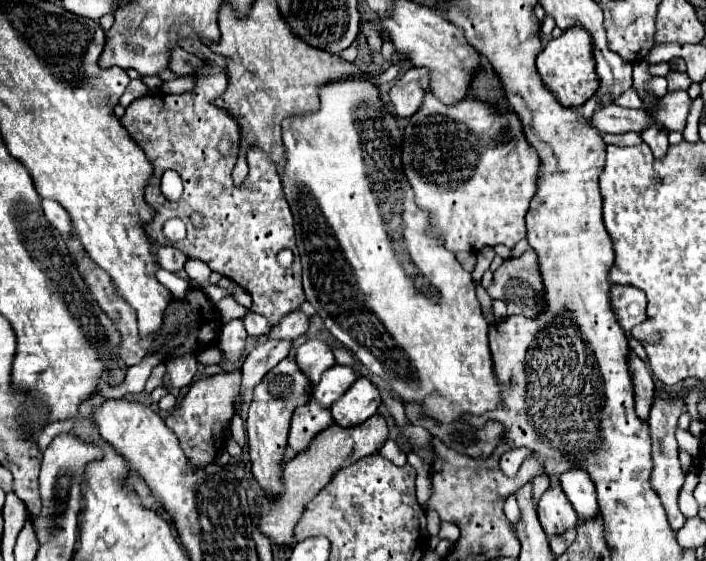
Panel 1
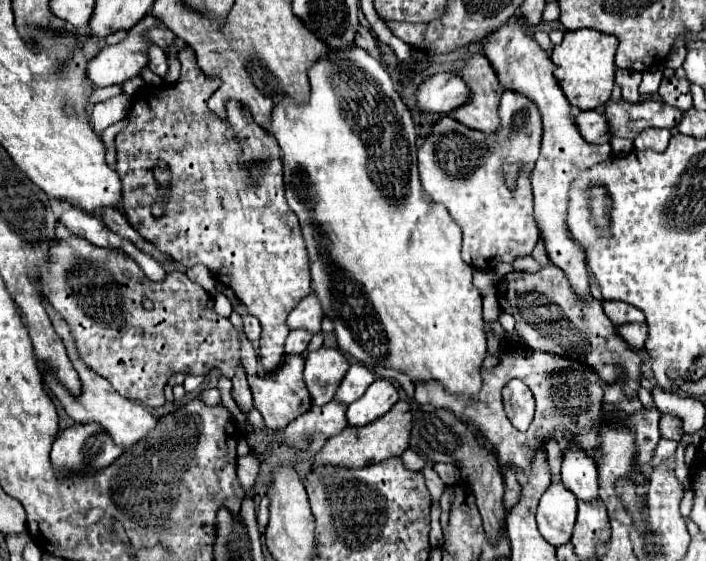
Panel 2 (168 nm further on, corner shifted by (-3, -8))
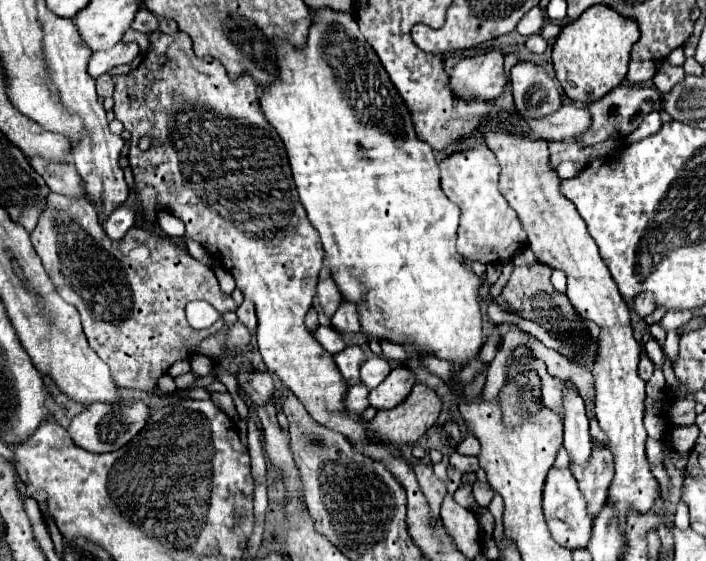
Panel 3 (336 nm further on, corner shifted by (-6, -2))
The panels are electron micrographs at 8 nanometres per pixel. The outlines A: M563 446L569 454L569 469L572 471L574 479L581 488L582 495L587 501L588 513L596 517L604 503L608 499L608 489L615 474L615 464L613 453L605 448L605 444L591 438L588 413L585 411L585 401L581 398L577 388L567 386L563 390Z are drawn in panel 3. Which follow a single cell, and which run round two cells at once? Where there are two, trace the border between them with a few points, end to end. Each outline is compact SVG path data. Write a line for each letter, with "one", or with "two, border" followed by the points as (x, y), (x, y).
A: two, border (591, 438), (591, 451), (585, 462), (583, 464), (571, 463)

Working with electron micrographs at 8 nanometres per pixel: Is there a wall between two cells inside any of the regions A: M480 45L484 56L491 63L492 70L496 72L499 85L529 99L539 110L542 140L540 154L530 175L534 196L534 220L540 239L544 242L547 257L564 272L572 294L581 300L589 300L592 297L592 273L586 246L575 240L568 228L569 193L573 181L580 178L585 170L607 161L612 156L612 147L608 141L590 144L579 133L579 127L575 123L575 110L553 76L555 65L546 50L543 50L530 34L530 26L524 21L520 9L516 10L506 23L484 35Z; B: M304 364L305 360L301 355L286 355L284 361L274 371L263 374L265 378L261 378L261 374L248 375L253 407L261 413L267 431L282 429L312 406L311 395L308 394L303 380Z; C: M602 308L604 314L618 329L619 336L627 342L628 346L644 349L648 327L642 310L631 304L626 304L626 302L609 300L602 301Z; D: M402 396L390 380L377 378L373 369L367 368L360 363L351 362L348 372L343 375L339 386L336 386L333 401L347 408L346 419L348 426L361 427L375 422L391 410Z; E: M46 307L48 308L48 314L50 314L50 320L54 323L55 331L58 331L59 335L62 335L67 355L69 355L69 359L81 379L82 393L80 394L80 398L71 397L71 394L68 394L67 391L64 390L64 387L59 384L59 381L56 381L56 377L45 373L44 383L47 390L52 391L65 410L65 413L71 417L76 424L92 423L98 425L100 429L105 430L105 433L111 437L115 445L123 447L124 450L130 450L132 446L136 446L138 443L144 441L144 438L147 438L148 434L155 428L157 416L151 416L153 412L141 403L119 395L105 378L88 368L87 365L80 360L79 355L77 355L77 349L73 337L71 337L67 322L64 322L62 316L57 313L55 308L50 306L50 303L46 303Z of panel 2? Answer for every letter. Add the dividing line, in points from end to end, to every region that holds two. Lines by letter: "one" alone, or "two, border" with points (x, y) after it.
A: one
B: one
C: two, border (645, 323), (632, 322), (620, 325), (617, 328)
D: two, border (377, 379), (362, 394), (346, 407)
E: one

